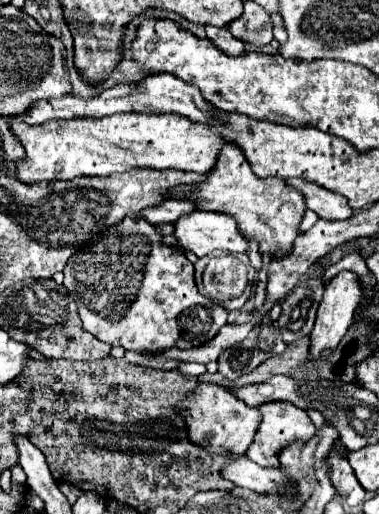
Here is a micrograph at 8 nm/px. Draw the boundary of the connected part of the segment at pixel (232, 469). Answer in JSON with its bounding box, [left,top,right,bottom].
[219,456,291,492]

